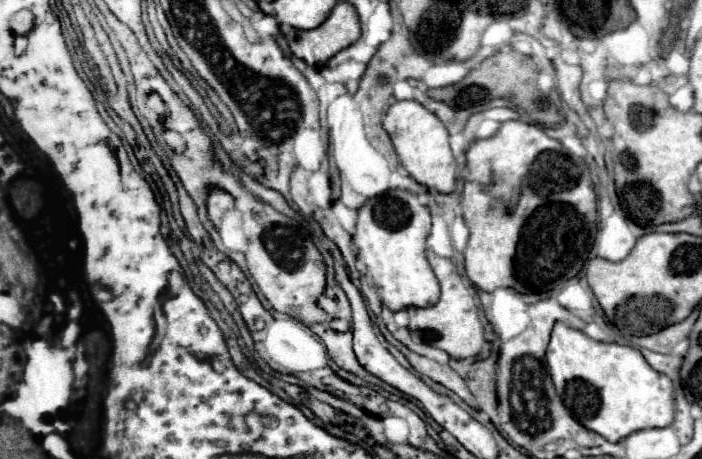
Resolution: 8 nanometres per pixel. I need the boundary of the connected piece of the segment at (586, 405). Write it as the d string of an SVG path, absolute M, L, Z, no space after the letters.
M556 322L546 362L564 406L582 426L610 442L644 428L664 428L674 418L670 378L656 372L636 348L596 342L580 330Z

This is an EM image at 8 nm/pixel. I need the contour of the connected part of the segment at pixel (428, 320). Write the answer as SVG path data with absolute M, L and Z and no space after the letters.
M428 250L428 262L440 282L442 296L430 308L408 308L408 314L410 314L408 328L414 332L420 332L424 342L448 352L456 360L458 358L474 358L482 350L482 344L484 344L484 328L478 318L476 298L468 290L464 278L456 272L456 266L448 258L440 258L432 250Z

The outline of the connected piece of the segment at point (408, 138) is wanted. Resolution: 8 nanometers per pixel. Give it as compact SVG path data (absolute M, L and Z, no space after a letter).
M396 100L386 116L384 116L384 128L392 138L392 144L396 148L396 154L400 158L400 164L408 170L408 174L430 188L436 188L438 192L452 192L456 186L456 160L450 152L448 144L448 130L446 126L434 116L430 110L426 110L416 100Z

